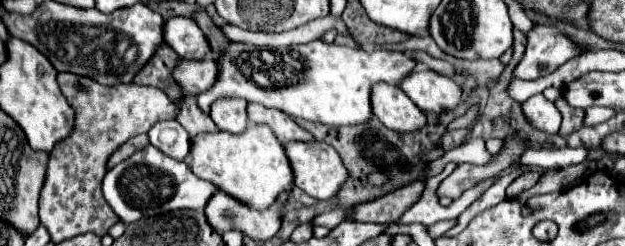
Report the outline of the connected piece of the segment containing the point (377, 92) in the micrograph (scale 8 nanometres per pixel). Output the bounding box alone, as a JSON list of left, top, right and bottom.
[372,84,426,132]

